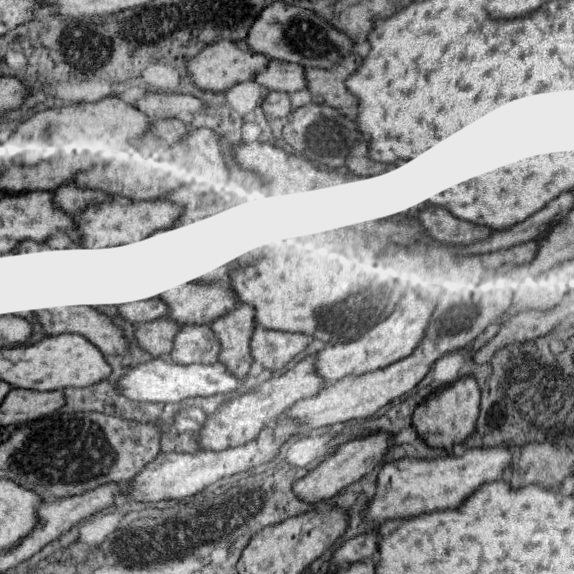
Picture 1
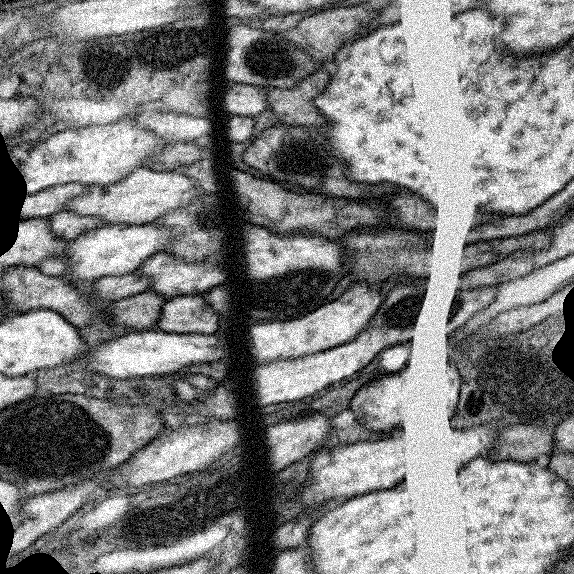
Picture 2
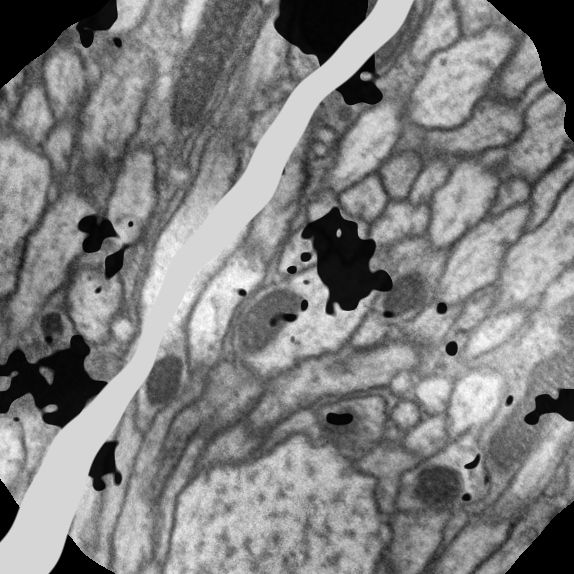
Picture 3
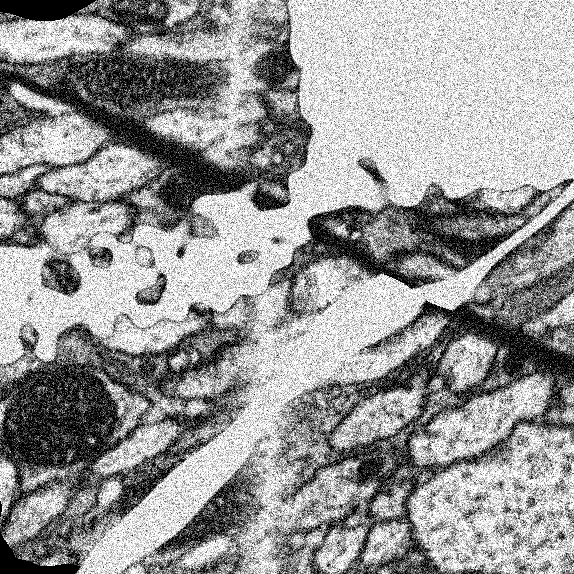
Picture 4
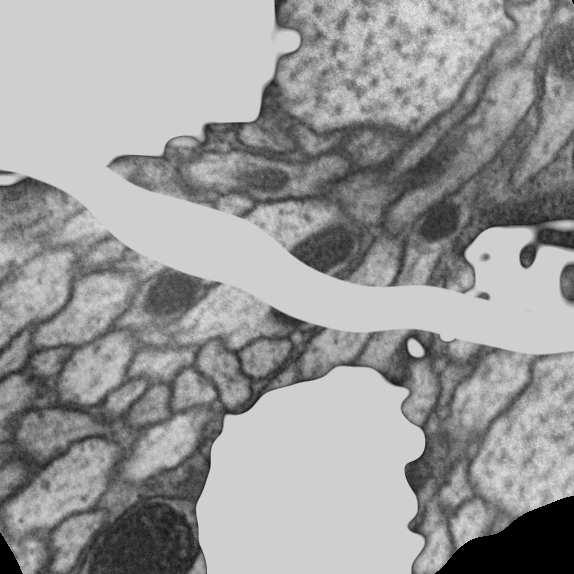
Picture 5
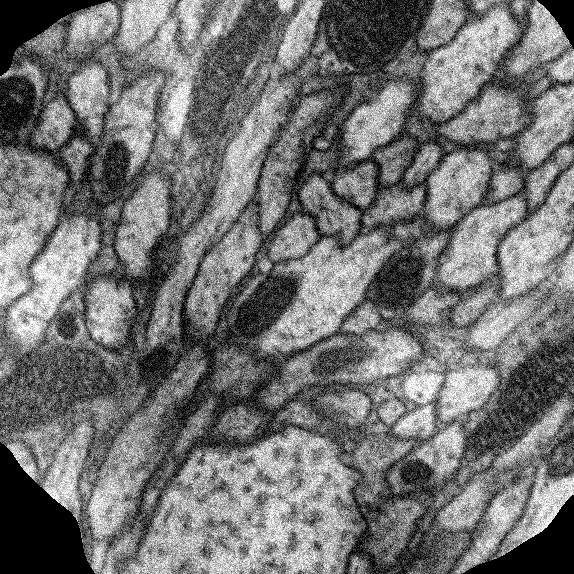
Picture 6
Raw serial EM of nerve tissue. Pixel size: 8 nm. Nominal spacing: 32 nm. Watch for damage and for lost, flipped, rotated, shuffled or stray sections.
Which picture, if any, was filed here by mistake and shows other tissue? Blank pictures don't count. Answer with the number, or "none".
none

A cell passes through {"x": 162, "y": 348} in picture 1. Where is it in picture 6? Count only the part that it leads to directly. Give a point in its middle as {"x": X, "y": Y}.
{"x": 392, "y": 158}

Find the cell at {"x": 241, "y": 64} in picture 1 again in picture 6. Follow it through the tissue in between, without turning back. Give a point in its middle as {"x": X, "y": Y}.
{"x": 466, "y": 388}

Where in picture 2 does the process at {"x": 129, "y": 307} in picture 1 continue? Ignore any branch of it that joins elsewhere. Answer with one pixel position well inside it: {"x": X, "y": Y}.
{"x": 114, "y": 289}

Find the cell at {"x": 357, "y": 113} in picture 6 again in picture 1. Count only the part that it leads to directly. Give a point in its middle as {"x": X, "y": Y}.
{"x": 159, "y": 381}

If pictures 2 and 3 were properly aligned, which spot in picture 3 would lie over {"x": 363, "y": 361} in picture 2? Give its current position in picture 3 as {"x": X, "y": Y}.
{"x": 142, "y": 307}

